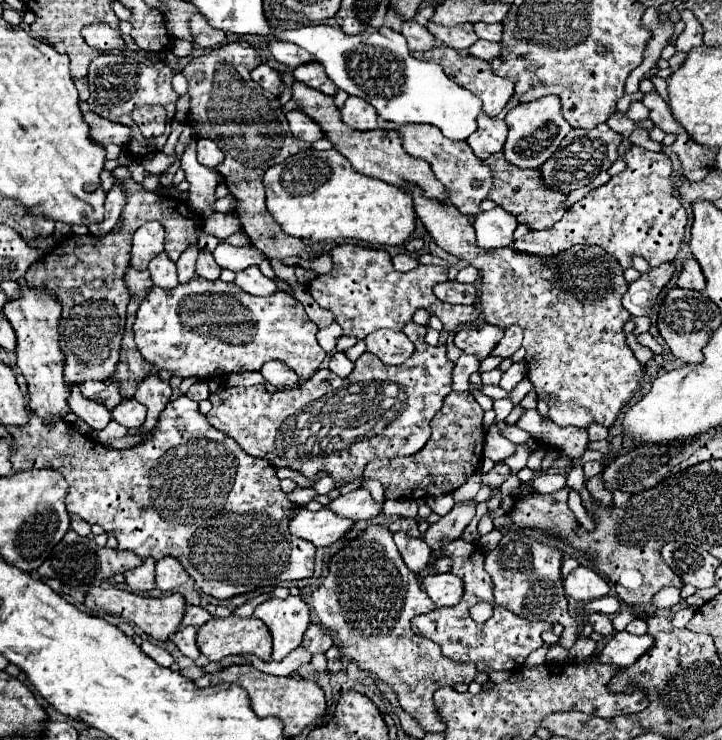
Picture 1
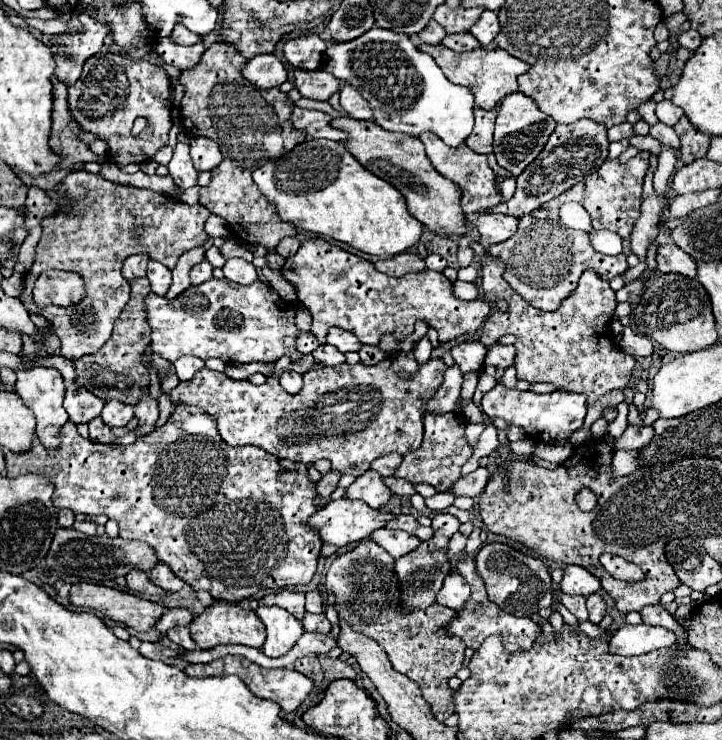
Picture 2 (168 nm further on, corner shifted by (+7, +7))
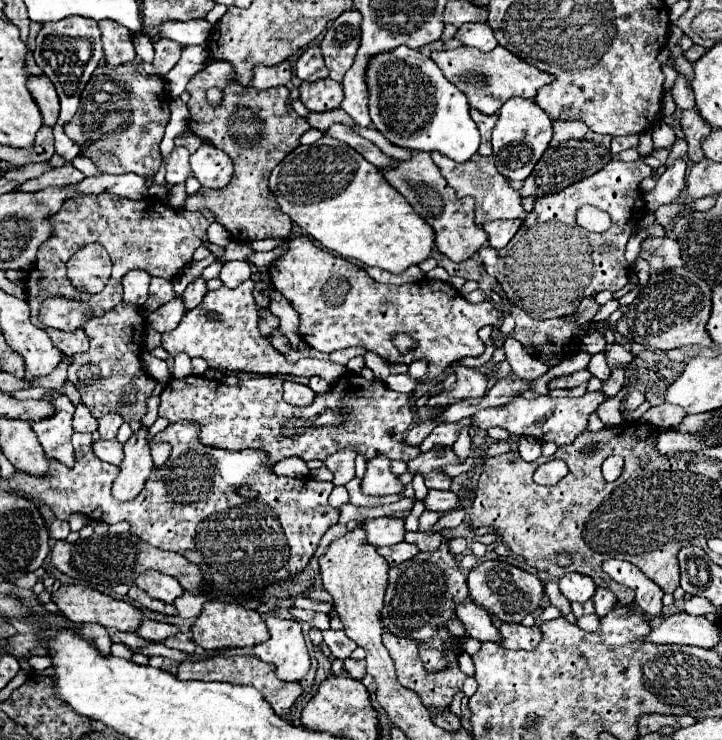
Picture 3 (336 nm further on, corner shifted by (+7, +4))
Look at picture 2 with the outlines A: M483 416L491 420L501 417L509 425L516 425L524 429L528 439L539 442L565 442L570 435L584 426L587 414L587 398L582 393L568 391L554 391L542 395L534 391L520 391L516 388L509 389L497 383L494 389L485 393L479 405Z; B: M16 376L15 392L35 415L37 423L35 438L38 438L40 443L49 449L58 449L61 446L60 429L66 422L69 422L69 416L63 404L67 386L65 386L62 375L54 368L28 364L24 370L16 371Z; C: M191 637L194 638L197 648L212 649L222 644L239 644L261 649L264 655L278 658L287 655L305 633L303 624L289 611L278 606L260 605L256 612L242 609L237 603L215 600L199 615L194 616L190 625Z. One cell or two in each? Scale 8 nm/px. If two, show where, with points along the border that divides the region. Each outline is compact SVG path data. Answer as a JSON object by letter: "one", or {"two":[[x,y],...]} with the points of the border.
{"A":"one","B":"one","C":{"two":[[256,612],[255,614],[260,619],[266,633],[261,648]]}}

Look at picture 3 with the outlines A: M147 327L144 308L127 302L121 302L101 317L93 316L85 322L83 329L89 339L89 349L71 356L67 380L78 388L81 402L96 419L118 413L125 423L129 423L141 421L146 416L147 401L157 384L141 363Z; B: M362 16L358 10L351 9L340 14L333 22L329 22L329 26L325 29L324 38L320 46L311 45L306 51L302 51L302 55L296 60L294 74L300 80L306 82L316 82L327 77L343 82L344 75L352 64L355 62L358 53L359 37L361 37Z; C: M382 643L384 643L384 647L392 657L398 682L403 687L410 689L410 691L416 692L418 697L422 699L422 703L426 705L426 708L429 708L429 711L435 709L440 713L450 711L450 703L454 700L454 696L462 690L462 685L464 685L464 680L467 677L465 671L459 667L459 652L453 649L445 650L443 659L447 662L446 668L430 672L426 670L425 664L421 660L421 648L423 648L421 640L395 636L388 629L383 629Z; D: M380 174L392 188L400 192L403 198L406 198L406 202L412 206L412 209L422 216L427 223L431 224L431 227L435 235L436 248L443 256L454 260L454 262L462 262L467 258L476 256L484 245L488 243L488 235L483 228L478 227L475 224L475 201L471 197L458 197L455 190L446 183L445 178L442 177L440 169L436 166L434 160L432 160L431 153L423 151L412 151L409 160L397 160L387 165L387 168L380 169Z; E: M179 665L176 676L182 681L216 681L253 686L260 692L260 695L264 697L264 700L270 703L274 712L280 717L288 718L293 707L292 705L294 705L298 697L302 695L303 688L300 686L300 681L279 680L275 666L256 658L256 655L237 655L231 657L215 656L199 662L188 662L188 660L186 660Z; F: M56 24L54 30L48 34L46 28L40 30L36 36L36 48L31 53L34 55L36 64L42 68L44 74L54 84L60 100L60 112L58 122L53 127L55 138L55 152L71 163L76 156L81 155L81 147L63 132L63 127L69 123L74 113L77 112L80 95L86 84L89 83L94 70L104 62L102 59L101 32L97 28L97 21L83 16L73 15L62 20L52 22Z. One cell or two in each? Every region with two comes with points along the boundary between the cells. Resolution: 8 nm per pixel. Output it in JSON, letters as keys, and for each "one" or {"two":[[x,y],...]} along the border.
{"A":"one","B":{"two":[[320,46],[321,56],[329,76]]},"C":"one","D":"one","E":"one","F":"one"}

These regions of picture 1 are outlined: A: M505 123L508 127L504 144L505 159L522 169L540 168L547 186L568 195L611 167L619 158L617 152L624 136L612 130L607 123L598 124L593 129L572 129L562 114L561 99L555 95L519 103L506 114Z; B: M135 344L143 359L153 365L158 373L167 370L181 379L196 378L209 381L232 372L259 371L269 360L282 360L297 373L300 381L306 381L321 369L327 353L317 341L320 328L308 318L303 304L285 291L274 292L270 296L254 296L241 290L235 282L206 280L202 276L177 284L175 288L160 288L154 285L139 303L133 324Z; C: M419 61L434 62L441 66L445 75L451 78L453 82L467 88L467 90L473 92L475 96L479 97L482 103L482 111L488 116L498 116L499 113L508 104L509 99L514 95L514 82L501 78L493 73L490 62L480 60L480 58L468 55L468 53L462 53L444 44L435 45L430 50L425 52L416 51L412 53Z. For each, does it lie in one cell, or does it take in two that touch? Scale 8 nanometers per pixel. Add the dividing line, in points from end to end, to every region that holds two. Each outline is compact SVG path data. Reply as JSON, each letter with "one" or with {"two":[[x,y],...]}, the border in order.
{"A":{"two":[[571,128],[556,148],[540,167]]},"B":"one","C":"one"}

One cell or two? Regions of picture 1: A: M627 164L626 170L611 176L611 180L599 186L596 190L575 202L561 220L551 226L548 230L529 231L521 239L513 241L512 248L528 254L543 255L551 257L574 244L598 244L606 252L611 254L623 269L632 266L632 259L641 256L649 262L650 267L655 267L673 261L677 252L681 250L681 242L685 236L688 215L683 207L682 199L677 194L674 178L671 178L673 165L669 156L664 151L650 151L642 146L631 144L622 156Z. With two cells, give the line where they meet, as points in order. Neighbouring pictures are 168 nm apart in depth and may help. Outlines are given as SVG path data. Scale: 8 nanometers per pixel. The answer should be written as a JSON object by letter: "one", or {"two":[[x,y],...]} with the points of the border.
{"A":"one"}

